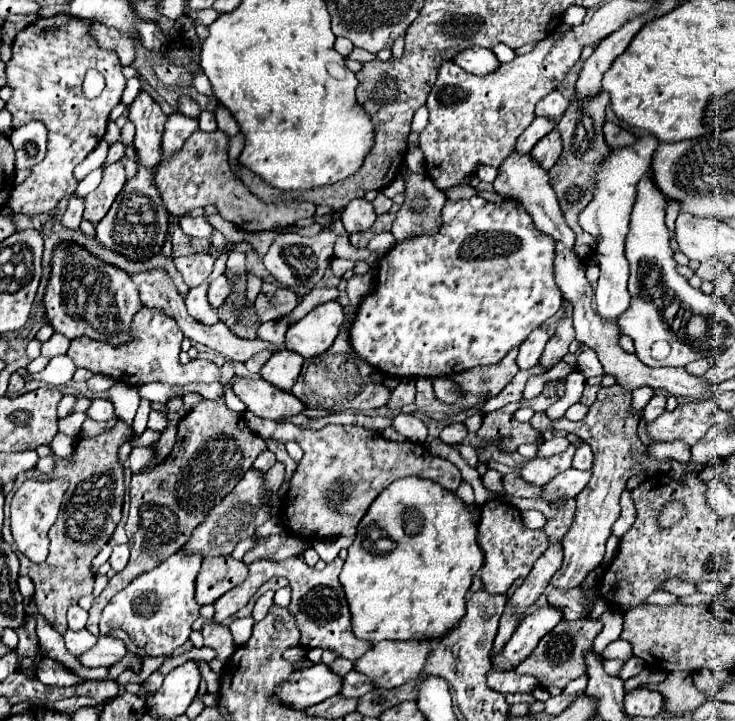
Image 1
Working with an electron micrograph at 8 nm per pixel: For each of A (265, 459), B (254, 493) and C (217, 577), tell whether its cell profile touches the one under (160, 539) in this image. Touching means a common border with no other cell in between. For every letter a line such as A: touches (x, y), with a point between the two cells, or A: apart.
A: touches (258, 456)
B: touches (212, 508)
C: apart

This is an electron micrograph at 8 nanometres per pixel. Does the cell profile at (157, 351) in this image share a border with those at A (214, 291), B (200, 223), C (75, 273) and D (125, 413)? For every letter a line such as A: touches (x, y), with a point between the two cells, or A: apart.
A: apart
B: apart
C: touches (107, 340)
D: touches (125, 384)

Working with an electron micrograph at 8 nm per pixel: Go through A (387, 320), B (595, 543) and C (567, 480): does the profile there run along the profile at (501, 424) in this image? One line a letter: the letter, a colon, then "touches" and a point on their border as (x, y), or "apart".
A: apart
B: touches (532, 426)
C: apart

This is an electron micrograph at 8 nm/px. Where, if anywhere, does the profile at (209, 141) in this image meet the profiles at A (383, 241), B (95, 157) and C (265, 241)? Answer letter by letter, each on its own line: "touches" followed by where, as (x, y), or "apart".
A: apart
B: apart
C: touches (259, 231)

